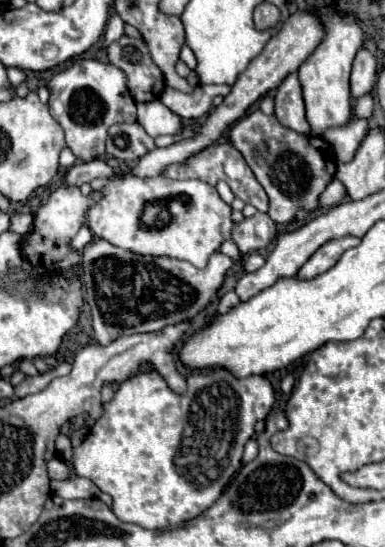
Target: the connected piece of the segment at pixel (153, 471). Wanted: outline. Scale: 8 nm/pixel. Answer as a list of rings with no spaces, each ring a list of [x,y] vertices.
[[[213,368],[195,370],[189,376],[193,378],[189,378],[187,392],[183,394],[173,392],[157,372],[131,376],[129,382],[125,380],[117,386],[113,400],[105,404],[105,414],[93,424],[81,446],[73,450],[75,474],[89,478],[101,492],[113,498],[111,510],[121,522],[131,522],[147,530],[165,530],[189,522],[211,508],[241,468],[243,446],[253,438],[255,422],[265,418],[275,404],[275,390],[263,374],[237,378],[225,368]]]

